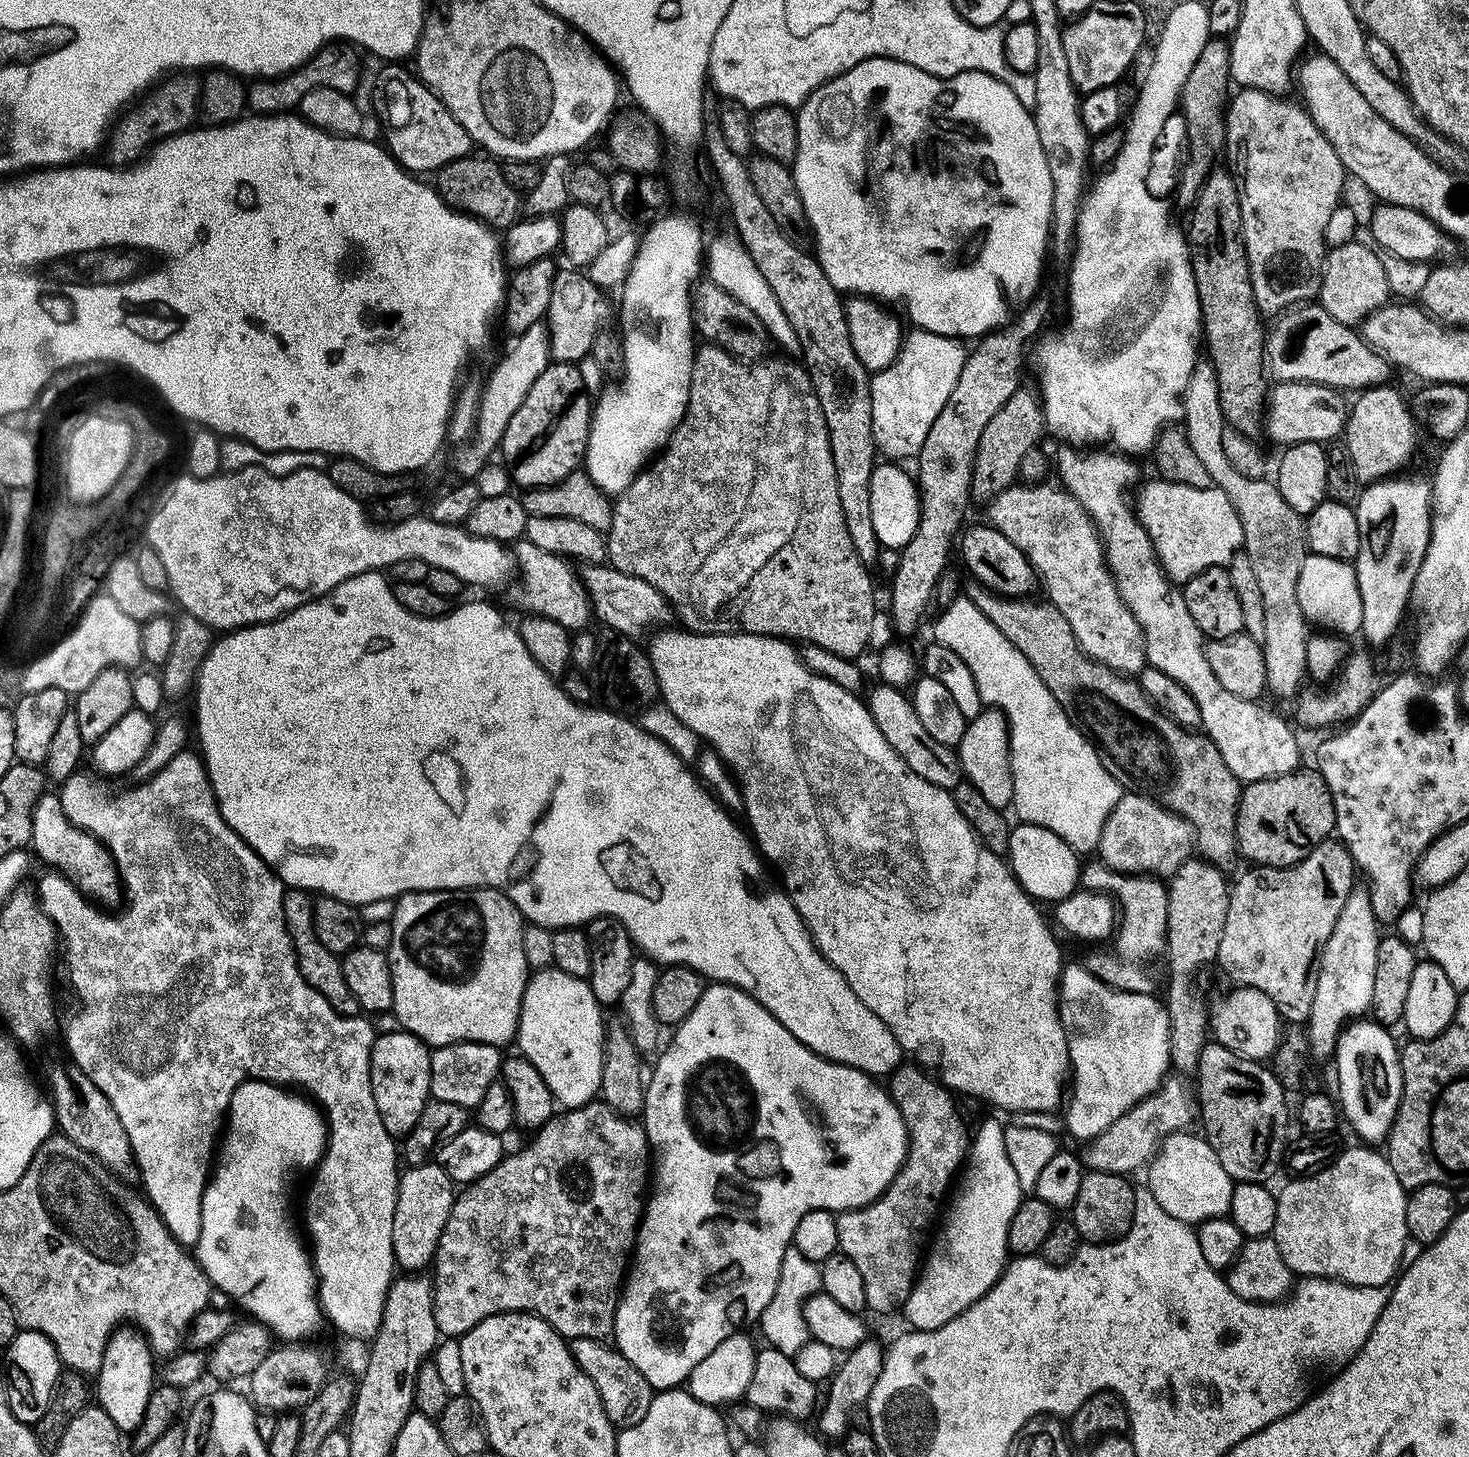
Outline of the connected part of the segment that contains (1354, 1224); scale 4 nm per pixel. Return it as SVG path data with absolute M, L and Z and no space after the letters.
M1357 1144L1354 1148L1344 1149L1323 1170L1315 1172L1314 1175L1292 1178L1282 1190L1279 1189L1276 1198L1275 1224L1272 1231L1272 1239L1282 1254L1283 1261L1290 1266L1292 1272L1302 1278L1318 1276L1324 1279L1340 1280L1344 1284L1358 1285L1359 1288L1385 1287L1398 1272L1398 1267L1403 1261L1405 1242L1409 1239L1406 1230L1406 1202L1407 1189L1404 1189L1398 1176L1394 1173L1387 1157L1377 1149Z

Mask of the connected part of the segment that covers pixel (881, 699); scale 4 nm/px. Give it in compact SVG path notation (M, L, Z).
M883 682L877 685L872 693L871 691L867 693L866 703L872 712L878 730L882 730L882 738L886 738L886 742L894 746L894 750L903 758L906 766L910 766L910 770L918 774L918 778L926 778L926 782L939 788L949 790L957 788L962 782L957 749L950 745L943 745L923 729L911 699L899 687L892 687Z

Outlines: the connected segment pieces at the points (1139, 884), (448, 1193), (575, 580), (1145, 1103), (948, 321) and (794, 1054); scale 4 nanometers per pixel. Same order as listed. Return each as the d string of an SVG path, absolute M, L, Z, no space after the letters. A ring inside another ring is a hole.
M1093 862L1083 865L1080 884L1087 891L1102 892L1112 897L1118 905L1118 923L1111 941L1112 948L1090 953L1082 960L1083 967L1090 974L1111 981L1113 992L1151 993L1152 976L1147 966L1159 952L1161 955L1165 951L1168 939L1168 890L1165 881L1151 874L1115 872L1105 864Z
M438 1163L413 1164L399 1173L394 1206L392 1258L401 1273L423 1273L435 1261L438 1242L442 1238L442 1230L446 1230L446 1218L450 1218L450 1210L457 1195L450 1174L446 1174L446 1170L442 1170Z
M526 538L515 541L514 556L518 561L520 600L527 608L525 611L550 618L567 628L569 633L585 631L589 627L588 623L593 622L594 613L581 573L565 557L550 554Z
M1172 1074L1164 1083L1145 1100L1139 1100L1126 1112L1118 1122L1114 1122L1102 1134L1087 1141L1085 1152L1082 1152L1082 1163L1085 1169L1093 1172L1119 1172L1133 1174L1145 1167L1156 1155L1156 1149L1165 1138L1175 1132L1183 1132L1194 1120L1194 1092L1188 1089L1187 1079Z
M871 56L869 60L858 62L850 70L814 89L800 105L796 116L796 155L790 164L793 182L804 203L807 227L812 227L816 244L821 248L821 252L818 252L820 265L837 292L852 292L848 294L875 298L880 302L901 300L908 307L908 316L916 323L913 325L917 329L939 336L983 338L988 333L1005 327L1013 315L1012 304L1019 300L1031 301L1040 284L1044 255L1047 257L1050 252L1053 212L1053 176L1050 174L1048 157L1038 138L1033 113L1025 108L1022 101L1016 104L1016 108L1008 104L1008 108L1000 108L1000 112L996 112L996 104L988 100L988 112L984 112L984 108L972 108L972 104L968 104L968 100L960 96L960 120L952 122L952 116L956 116L956 112L952 112L952 104L956 104L956 100L952 100L952 88L948 88L951 82L948 78L937 79L940 92L948 92L948 104L940 104L940 128L925 126L920 136L928 134L928 148L912 148L912 144L908 144L908 84L912 80L912 65L901 60L891 60L889 56ZM920 168L924 172L948 172L948 176L944 176L944 184L908 184L908 176L912 176L912 172L920 172ZM952 180L968 180L968 184L952 184Z
M709 983L702 998L698 998L698 1006L686 1014L681 1024L675 1025L673 1032L676 1033L672 1041L666 1046L664 1044L662 1051L655 1057L656 1065L652 1068L652 1076L650 1072L647 1077L644 1090L642 1123L654 1157L654 1179L650 1184L651 1192L644 1205L644 1214L640 1217L640 1227L636 1230L636 1246L620 1304L616 1308L614 1329L615 1347L638 1369L638 1374L650 1382L653 1390L683 1385L694 1366L698 1366L698 1362L702 1362L702 1358L706 1358L706 1354L710 1354L718 1342L726 1342L726 1338L745 1327L743 1324L755 1325L759 1321L766 1306L770 1306L770 1298L774 1298L782 1270L782 1258L792 1243L794 1226L798 1226L802 1214L810 1214L810 1210L839 1214L847 1212L849 1208L873 1204L888 1189L890 1182L894 1182L908 1153L908 1127L902 1122L902 1114L883 1083L877 1082L866 1072L836 1064L810 1051L750 993L735 988L733 984Z

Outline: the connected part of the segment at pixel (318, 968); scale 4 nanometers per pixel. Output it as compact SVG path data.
M288 888L284 893L284 917L286 918L286 930L292 939L292 945L298 958L298 970L302 970L302 978L334 1006L336 1012L343 1016L361 1015L362 1009L358 998L354 998L354 990L346 986L346 974L341 957L334 955L322 942L318 942L318 934L314 930L314 918L312 917L313 897L302 888Z

